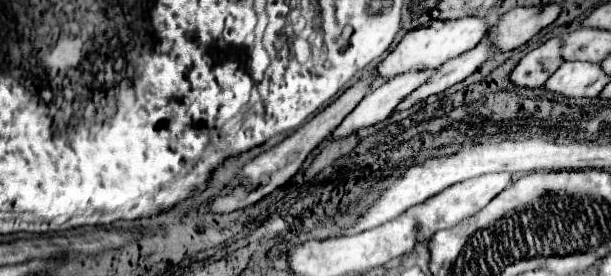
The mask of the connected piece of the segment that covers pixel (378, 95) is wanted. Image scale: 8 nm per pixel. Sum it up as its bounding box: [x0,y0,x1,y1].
[303,72,433,168]

